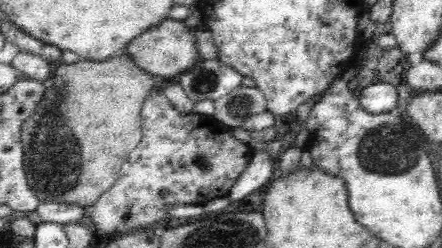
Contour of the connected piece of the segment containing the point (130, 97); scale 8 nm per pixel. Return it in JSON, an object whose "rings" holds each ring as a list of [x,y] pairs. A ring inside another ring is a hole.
{"rings":[[[128,54],[108,60],[78,60],[72,64],[61,63],[52,73],[51,87],[45,87],[43,99],[37,109],[22,123],[20,140],[24,157],[35,153],[33,137],[37,133],[39,119],[51,109],[57,109],[67,119],[67,127],[81,147],[81,173],[77,187],[57,199],[41,199],[45,202],[76,203],[88,209],[119,179],[127,156],[137,147],[142,137],[141,112],[143,102],[155,85],[154,75],[136,66]]]}

